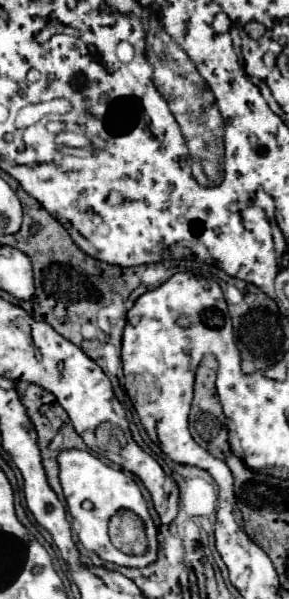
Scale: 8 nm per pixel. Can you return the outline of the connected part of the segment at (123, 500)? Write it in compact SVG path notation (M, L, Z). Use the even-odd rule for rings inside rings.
M83 449L61 451L57 461L59 461L59 481L61 481L61 487L63 487L63 493L65 493L67 509L71 513L71 517L79 523L79 541L83 543L83 547L87 551L95 551L103 561L109 561L109 563L115 563L115 565L145 567L145 565L153 563L155 557L157 557L157 529L155 529L155 525L149 517L145 499L143 499L137 483L131 477L127 477L121 469L109 467L107 463L103 463L101 459L97 459L95 455L91 455L89 451L83 451ZM83 501L91 501L91 509L83 509L81 507ZM117 509L131 509L139 517L143 517L143 523L147 527L147 543L149 543L147 553L125 555L111 545L109 535L107 535L107 521Z

